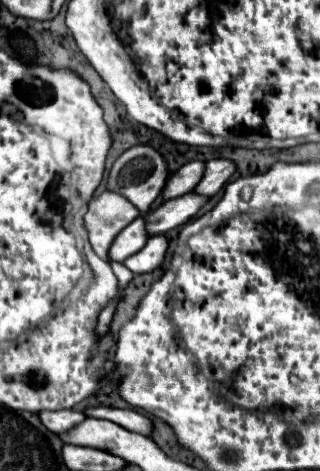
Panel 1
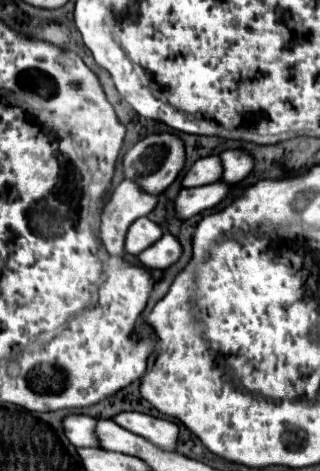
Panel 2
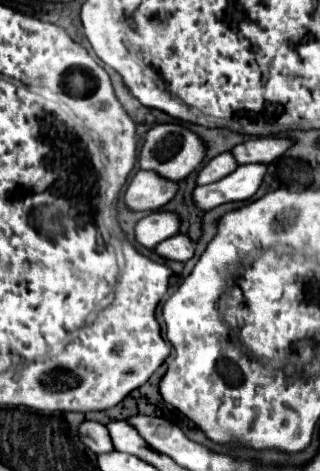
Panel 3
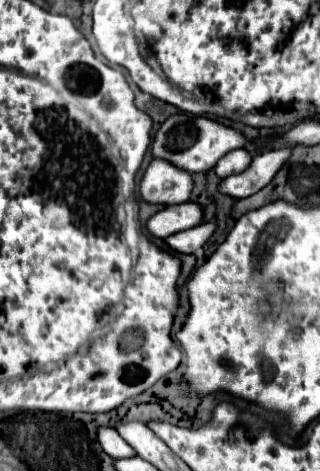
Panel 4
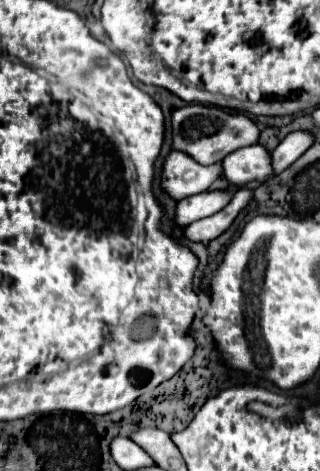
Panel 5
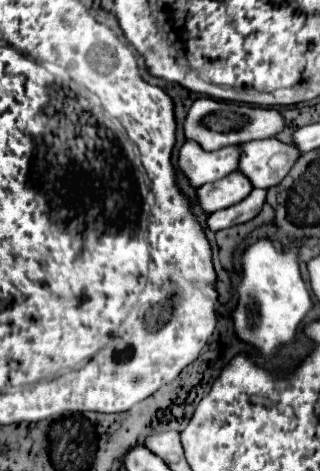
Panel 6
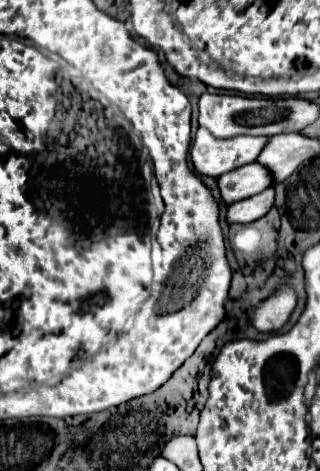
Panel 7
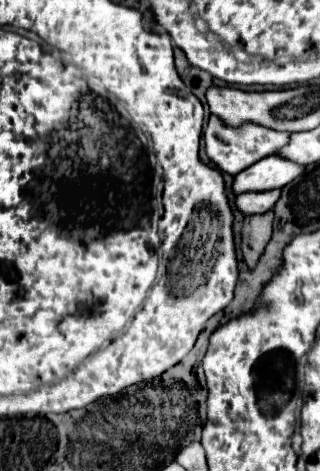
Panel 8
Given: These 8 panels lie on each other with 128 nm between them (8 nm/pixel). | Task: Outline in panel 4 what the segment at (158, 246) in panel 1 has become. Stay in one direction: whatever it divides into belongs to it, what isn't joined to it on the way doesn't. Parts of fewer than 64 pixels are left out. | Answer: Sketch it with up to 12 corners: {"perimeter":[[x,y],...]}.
{"perimeter":[[200,224],[168,236],[178,254],[194,254],[212,236],[214,224]]}

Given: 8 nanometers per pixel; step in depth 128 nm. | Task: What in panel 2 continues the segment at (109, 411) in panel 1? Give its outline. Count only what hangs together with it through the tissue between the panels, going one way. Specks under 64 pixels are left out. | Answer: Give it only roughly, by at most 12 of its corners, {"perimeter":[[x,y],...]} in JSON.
{"perimeter":[[142,412],[112,418],[162,450],[174,450],[178,426]]}

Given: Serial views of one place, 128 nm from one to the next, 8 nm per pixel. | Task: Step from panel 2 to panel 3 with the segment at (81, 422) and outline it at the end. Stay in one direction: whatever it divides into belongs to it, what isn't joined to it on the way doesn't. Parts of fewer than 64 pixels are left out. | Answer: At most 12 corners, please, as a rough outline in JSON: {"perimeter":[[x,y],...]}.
{"perimeter":[[82,422],[80,442],[96,454],[112,452],[104,424]]}

